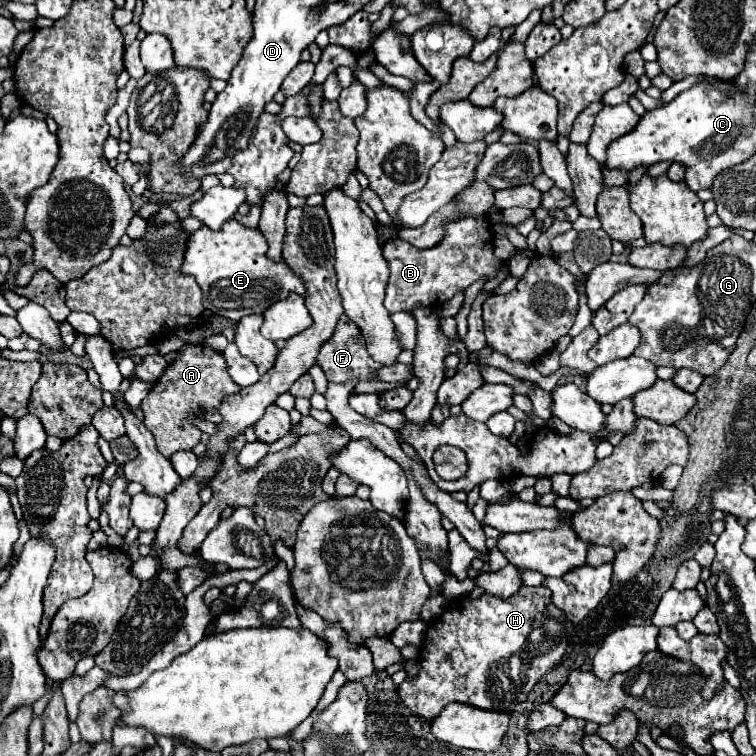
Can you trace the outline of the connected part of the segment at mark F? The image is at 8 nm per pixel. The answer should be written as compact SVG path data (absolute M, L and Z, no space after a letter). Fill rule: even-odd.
M342 315L338 319L334 335L320 347L316 363L322 367L328 381L332 381L332 383L346 383L346 381L352 381L352 379L356 379L356 381L374 381L376 379L374 373L382 367L382 363L376 363L370 357L362 331L358 331L358 325L354 325L352 319L348 319L346 315Z

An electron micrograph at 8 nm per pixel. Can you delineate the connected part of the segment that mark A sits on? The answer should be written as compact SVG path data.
M184 345L182 353L166 367L162 377L152 385L150 393L142 401L144 423L156 439L156 447L164 457L172 457L176 451L192 451L200 443L202 431L190 421L190 417L202 419L204 411L218 413L222 397L236 395L240 385L228 375L228 363L222 353L206 345Z

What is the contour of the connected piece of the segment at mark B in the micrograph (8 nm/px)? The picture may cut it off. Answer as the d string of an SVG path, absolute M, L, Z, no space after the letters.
M462 215L458 219L450 219L444 231L446 233L440 243L424 251L412 247L406 241L388 241L384 245L382 253L390 265L390 281L386 289L384 307L390 313L414 311L418 307L436 309L438 305L450 301L454 295L464 293L472 283L480 279L490 281L502 269L506 269L506 263L502 263L490 247L494 245L494 231L486 215Z

